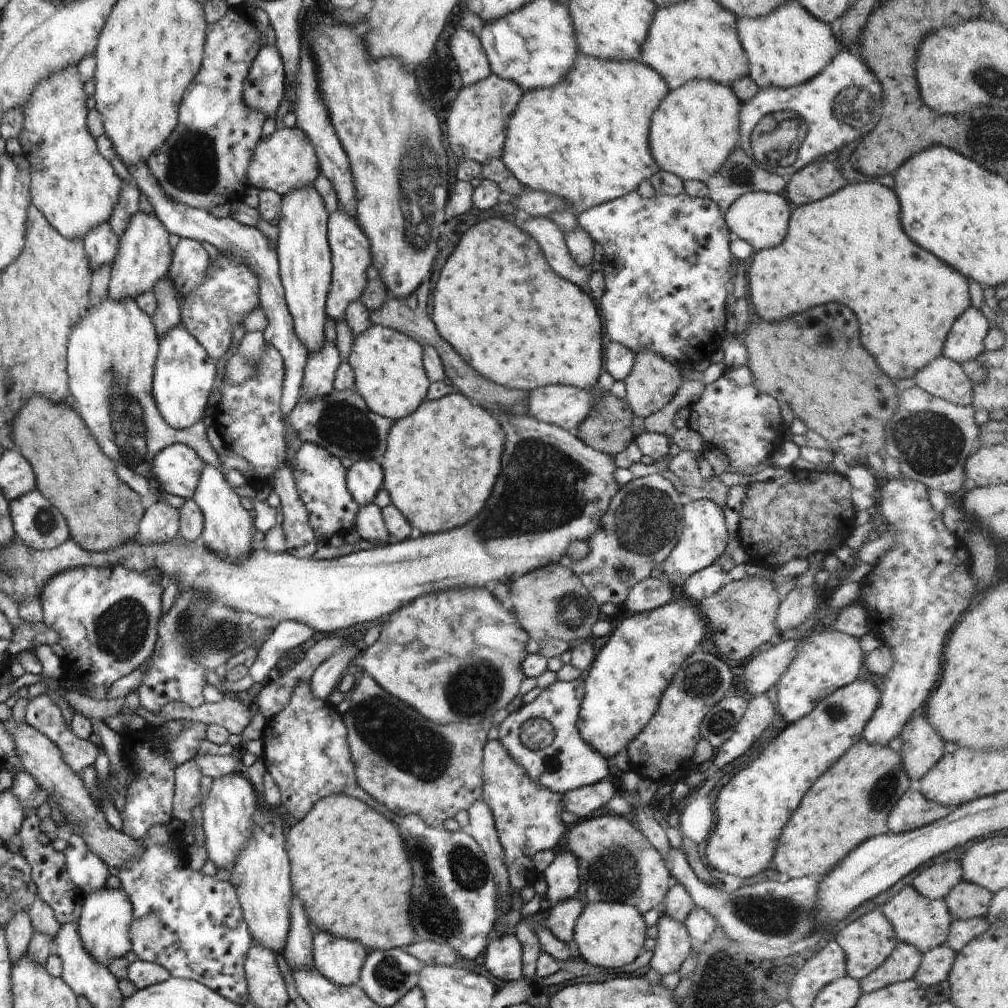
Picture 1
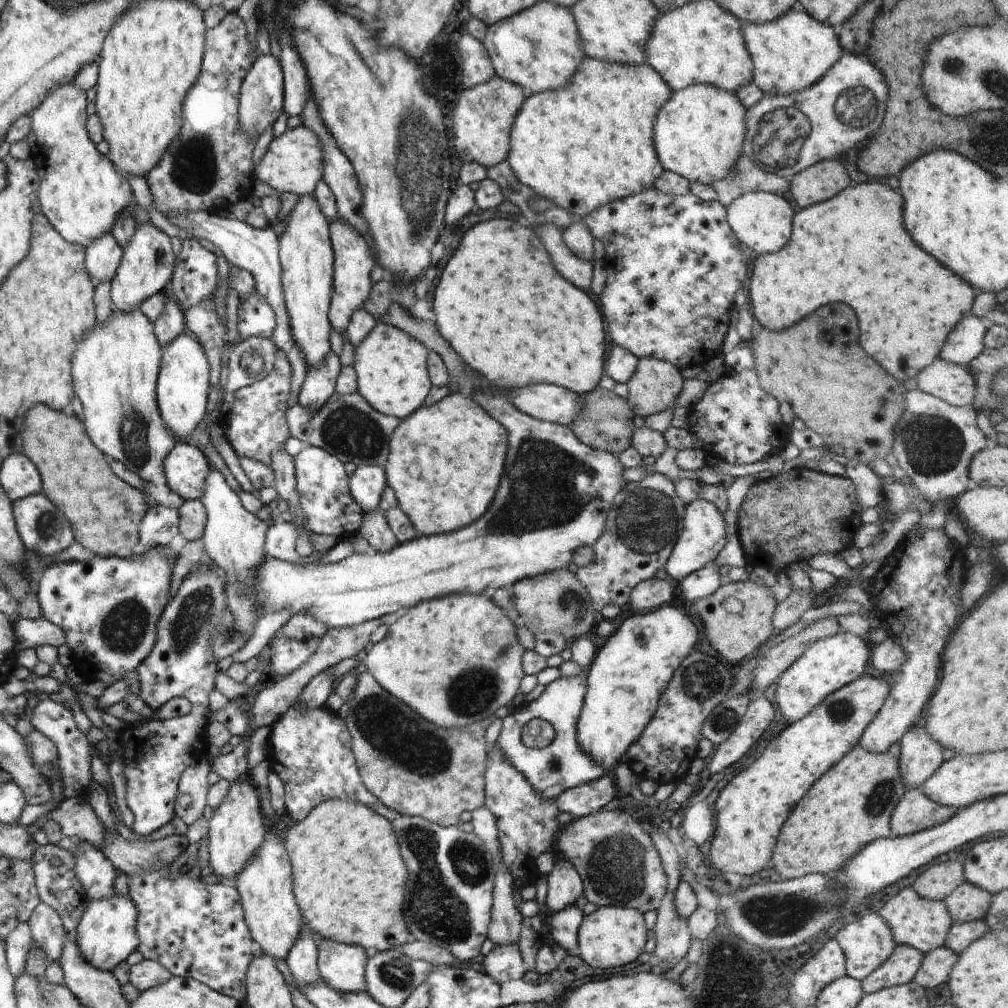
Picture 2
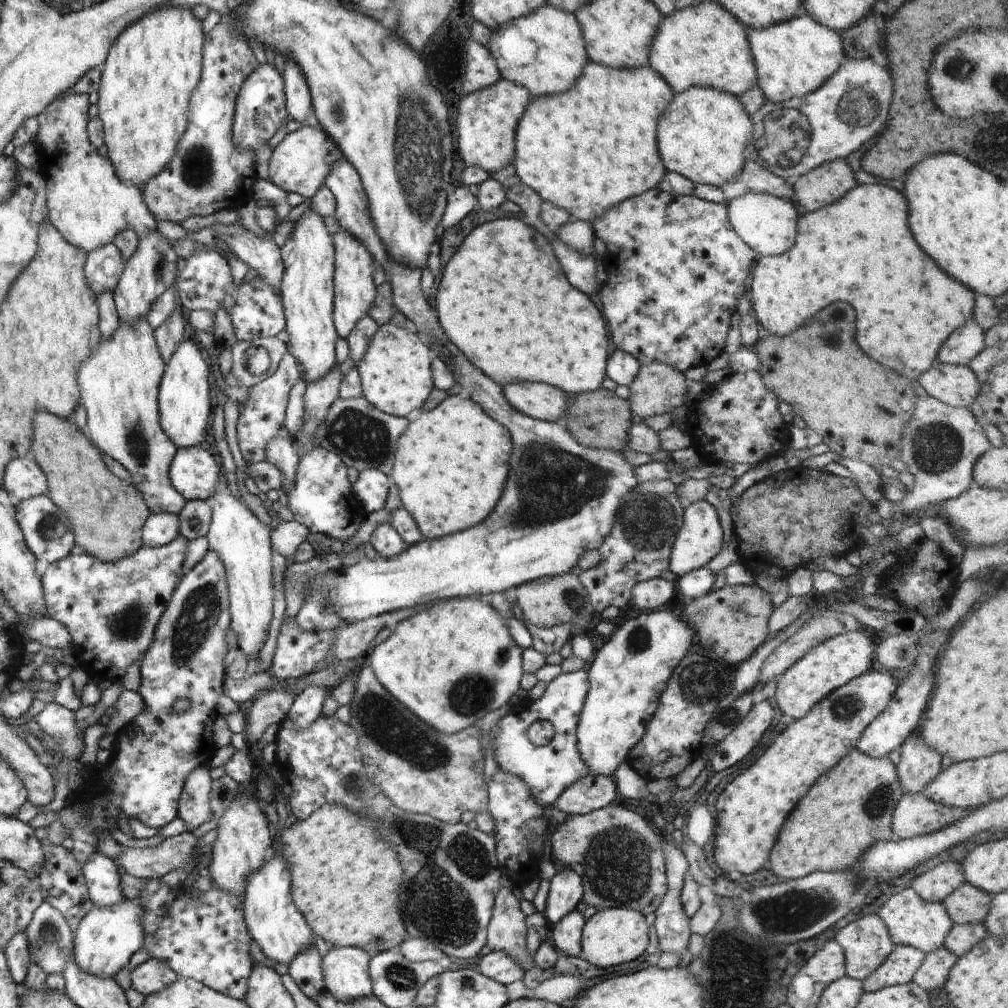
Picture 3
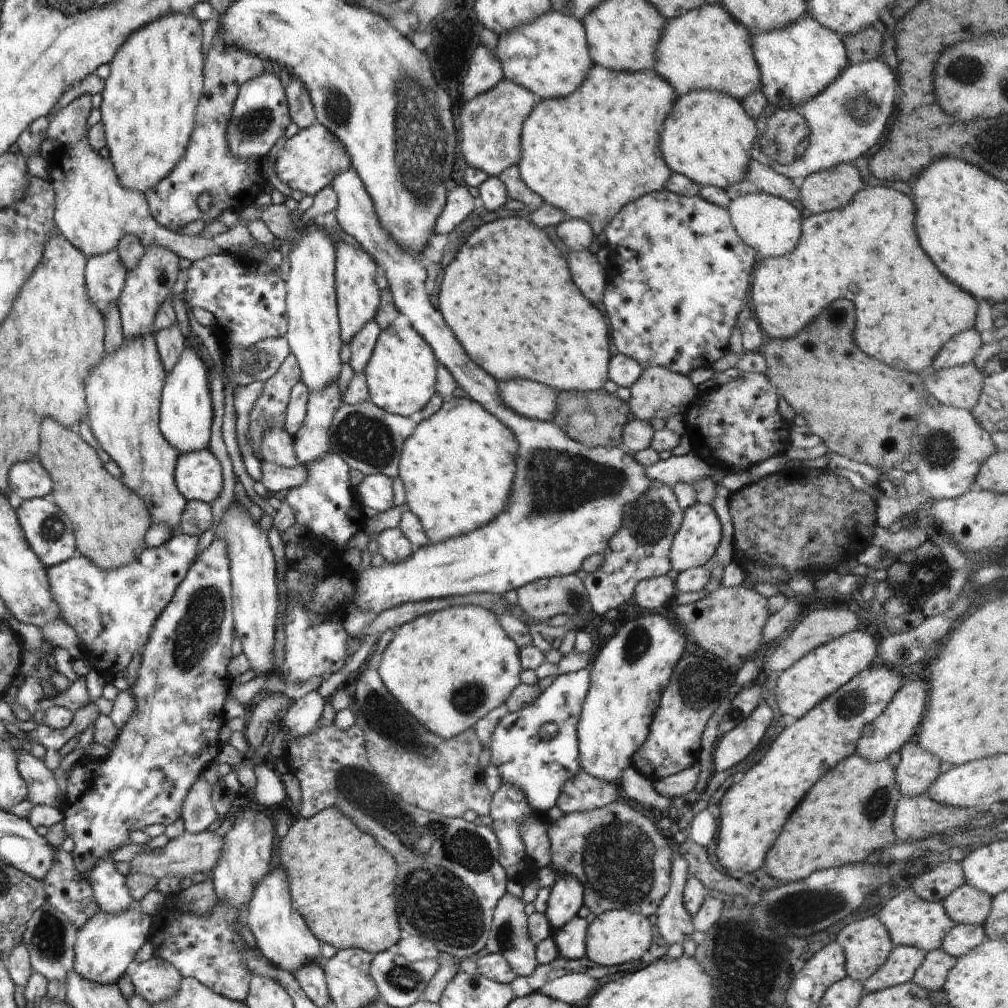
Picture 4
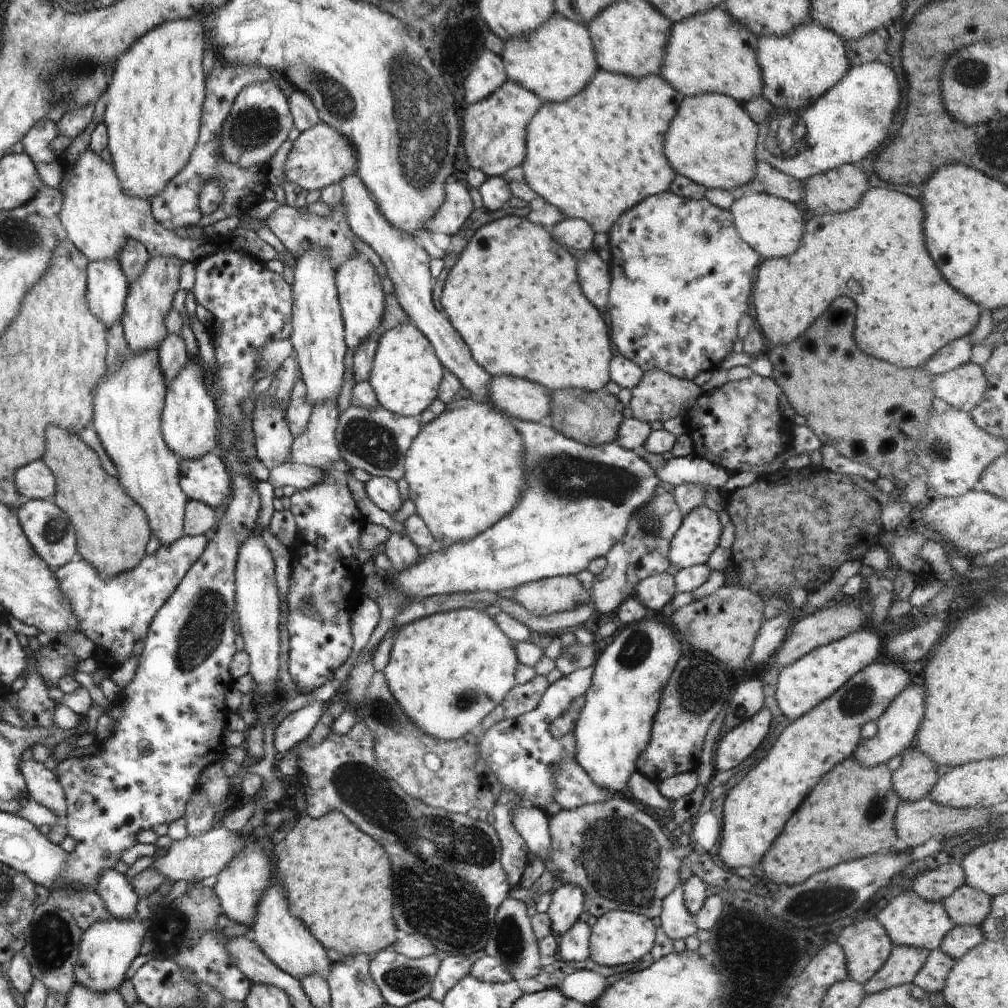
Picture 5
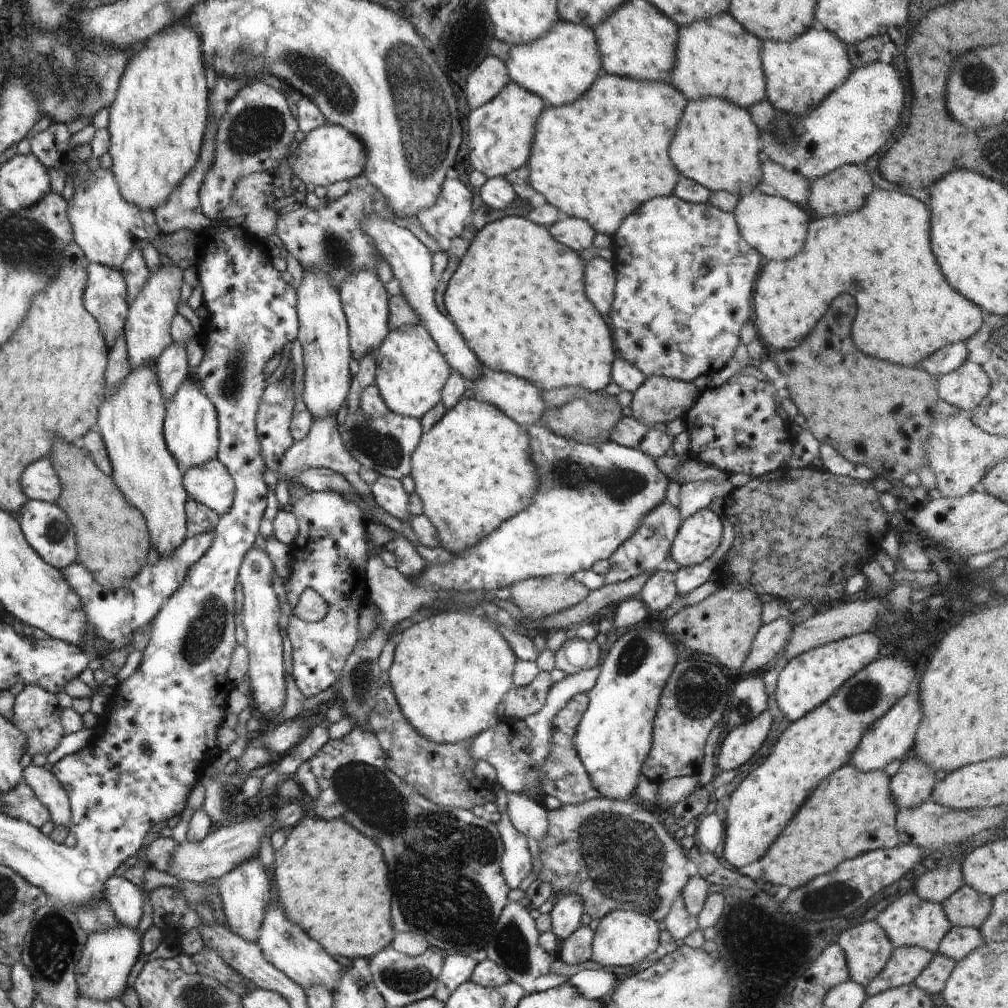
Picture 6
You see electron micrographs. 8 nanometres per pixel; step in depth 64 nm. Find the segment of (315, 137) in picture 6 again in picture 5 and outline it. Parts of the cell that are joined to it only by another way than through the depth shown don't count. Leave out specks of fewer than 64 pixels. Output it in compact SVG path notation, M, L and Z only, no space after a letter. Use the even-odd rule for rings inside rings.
M324 123L314 124L294 140L284 163L284 171L288 182L296 183L309 192L322 191L329 185L340 182L348 174L357 174L356 152L350 142L340 136L340 132Z

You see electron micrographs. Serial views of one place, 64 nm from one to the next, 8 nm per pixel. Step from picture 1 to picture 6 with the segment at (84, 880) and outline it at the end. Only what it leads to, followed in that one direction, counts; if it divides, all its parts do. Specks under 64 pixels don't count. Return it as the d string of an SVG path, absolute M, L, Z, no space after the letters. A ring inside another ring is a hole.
M112 874L108 878L104 897L112 908L117 923L137 930L144 910L143 892L124 876Z

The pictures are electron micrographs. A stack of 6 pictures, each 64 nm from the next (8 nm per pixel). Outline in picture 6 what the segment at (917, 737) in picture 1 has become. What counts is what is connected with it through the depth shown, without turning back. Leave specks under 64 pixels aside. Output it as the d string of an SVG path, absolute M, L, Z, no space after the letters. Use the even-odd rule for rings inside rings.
M909 753L901 760L898 772L890 778L890 791L898 809L916 808L922 802L932 801L937 782L935 771L924 760Z

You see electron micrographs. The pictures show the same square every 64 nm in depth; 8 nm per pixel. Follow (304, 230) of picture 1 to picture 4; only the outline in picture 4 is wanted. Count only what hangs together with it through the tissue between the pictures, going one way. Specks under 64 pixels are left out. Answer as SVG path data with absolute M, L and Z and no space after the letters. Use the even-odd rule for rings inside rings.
M310 222L301 242L296 247L291 246L288 259L290 273L284 277L284 282L289 326L284 338L291 354L296 358L301 371L301 382L309 392L316 392L337 381L343 366L340 359L343 343L335 290L335 246L318 224Z

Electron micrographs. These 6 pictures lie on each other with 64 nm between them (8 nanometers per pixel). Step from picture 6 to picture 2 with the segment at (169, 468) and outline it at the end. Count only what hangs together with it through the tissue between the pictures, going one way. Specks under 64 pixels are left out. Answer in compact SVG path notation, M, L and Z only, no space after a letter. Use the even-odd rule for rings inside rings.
M140 309L132 313L113 310L112 319L98 325L77 343L71 362L74 376L75 397L83 406L82 424L91 441L108 457L121 462L135 472L144 482L143 492L158 506L179 509L185 501L169 488L163 460L177 443L177 439L164 424L157 403L157 380L161 369L161 344L154 331L154 324Z

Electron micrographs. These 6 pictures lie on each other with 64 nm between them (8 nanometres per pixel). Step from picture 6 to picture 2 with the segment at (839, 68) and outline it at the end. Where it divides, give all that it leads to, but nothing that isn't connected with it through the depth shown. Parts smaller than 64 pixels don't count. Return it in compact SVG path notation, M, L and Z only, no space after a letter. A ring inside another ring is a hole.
M793 8L779 19L766 23L742 22L744 42L753 62L753 81L765 95L789 95L803 91L818 82L826 71L844 54L834 30L829 24L818 22L808 13Z

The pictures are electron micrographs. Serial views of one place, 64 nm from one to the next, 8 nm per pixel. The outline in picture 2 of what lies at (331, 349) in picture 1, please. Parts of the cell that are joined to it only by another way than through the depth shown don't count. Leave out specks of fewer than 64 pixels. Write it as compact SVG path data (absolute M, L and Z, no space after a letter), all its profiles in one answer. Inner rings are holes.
M332 350L326 358L319 367L308 368L306 378L297 396L298 402L312 415L317 413L336 393L335 384L341 371L341 360Z

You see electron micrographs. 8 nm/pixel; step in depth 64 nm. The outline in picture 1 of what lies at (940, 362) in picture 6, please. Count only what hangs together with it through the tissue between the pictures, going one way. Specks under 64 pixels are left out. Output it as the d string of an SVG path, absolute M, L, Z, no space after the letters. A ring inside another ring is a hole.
M970 306L950 327L942 355L960 364L976 360L985 350L984 337L990 327L982 312Z

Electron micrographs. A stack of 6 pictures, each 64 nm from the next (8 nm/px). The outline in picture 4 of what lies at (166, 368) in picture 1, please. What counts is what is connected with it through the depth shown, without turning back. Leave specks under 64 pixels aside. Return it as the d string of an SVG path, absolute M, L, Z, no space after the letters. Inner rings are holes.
M186 345L177 364L166 374L160 394L159 428L178 454L209 449L214 418L210 372L195 345Z

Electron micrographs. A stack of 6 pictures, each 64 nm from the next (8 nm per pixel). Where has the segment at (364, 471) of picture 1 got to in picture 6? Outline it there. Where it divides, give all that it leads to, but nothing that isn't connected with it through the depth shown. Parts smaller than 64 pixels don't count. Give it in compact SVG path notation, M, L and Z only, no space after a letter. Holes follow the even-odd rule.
M380 475L376 478L376 482L372 484L370 490L371 496L381 510L397 520L409 522L410 495L406 494L400 481Z

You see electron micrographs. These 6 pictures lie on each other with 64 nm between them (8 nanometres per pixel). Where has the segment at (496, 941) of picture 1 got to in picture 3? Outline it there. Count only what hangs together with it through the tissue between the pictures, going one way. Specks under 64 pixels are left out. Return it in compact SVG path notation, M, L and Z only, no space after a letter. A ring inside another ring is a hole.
M492 951L487 956L483 956L478 962L476 971L504 987L523 980L525 974L524 968L520 967L515 959L501 951Z

